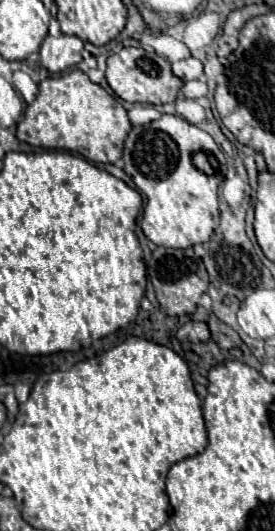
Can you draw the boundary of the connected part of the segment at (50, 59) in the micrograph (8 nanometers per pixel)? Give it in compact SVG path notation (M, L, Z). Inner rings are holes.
M52 18L47 38L39 52L41 64L49 72L57 74L57 72L63 72L63 70L79 64L83 60L81 52L83 52L83 40L77 36L63 34L57 19Z

